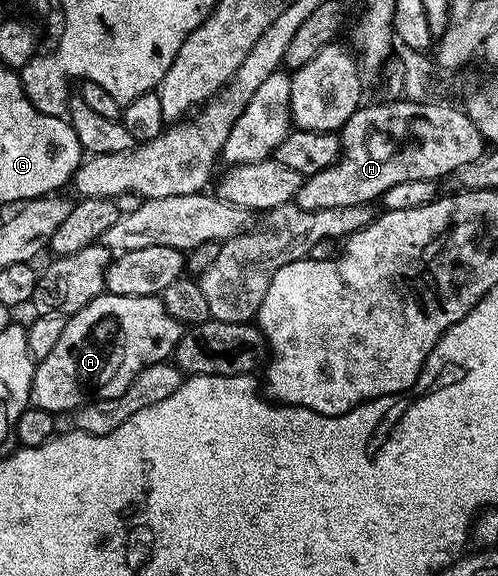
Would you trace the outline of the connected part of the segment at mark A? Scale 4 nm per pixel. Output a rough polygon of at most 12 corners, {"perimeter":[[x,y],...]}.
{"perimeter":[[99,294],[36,365],[62,416],[174,355],[162,297]]}

